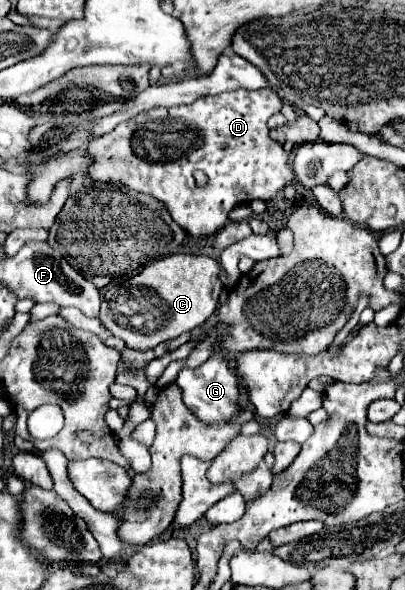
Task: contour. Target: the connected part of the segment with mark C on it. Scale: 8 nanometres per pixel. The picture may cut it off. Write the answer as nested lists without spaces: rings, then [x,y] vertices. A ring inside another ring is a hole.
[[[167,255],[163,259],[157,259],[155,263],[147,265],[139,275],[131,277],[113,299],[105,299],[101,303],[101,323],[117,337],[121,337],[129,347],[133,349],[149,349],[153,345],[159,345],[163,341],[175,339],[185,331],[191,331],[199,325],[203,325],[209,315],[219,305],[219,293],[223,291],[223,283],[219,281],[219,263],[205,255]]]

